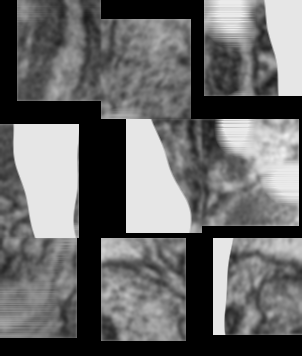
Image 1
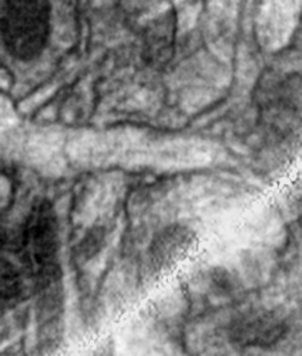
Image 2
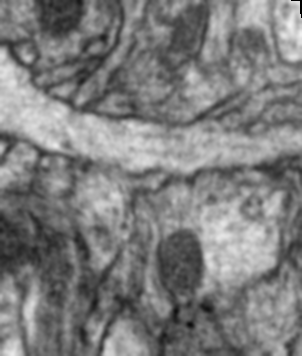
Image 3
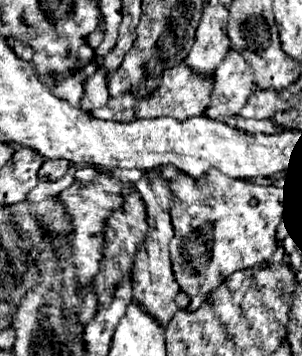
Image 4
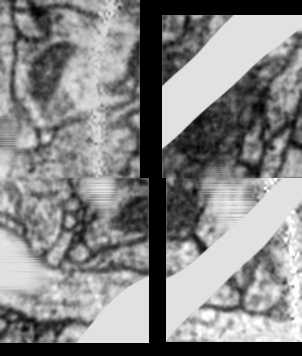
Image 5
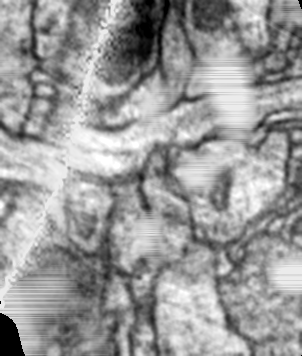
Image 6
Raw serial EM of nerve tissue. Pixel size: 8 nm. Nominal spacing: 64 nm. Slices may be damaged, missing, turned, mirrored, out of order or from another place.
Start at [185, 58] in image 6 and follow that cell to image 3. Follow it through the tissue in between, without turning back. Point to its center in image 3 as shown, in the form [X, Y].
[215, 47]

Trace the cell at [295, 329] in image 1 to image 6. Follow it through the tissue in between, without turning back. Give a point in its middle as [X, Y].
[244, 182]

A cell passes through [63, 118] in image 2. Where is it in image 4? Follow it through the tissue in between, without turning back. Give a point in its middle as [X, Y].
[97, 93]

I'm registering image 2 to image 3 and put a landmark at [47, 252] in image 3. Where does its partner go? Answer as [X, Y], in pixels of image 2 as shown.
[47, 285]

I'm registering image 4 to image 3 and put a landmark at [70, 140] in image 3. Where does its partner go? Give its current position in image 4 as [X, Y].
[76, 146]

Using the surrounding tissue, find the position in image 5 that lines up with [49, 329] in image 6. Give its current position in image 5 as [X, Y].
[178, 155]

